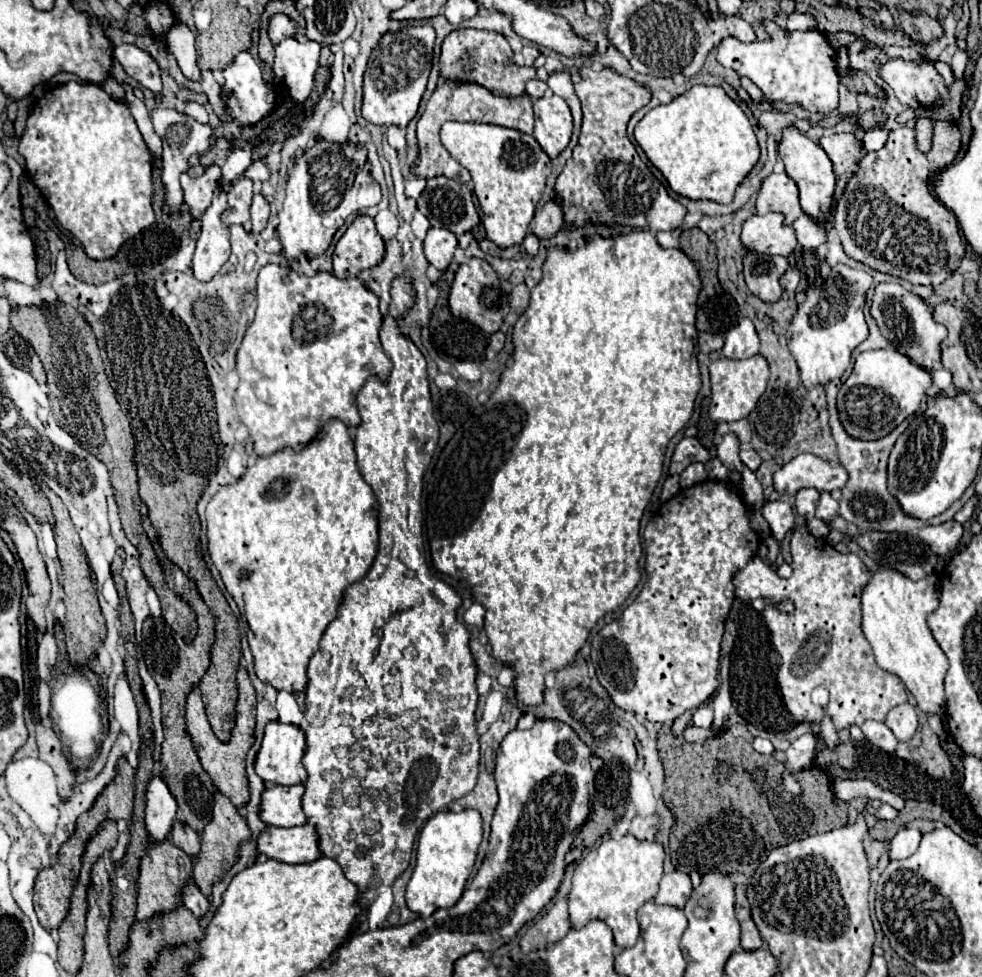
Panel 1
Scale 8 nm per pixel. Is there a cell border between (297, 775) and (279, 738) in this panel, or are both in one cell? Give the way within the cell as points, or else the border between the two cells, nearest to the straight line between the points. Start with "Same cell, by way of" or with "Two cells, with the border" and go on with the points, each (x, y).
Same cell, by way of (292, 758)

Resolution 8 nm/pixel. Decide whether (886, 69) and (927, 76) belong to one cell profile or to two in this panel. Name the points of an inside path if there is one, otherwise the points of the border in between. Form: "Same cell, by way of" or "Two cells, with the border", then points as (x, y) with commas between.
Same cell, by way of (907, 70)

